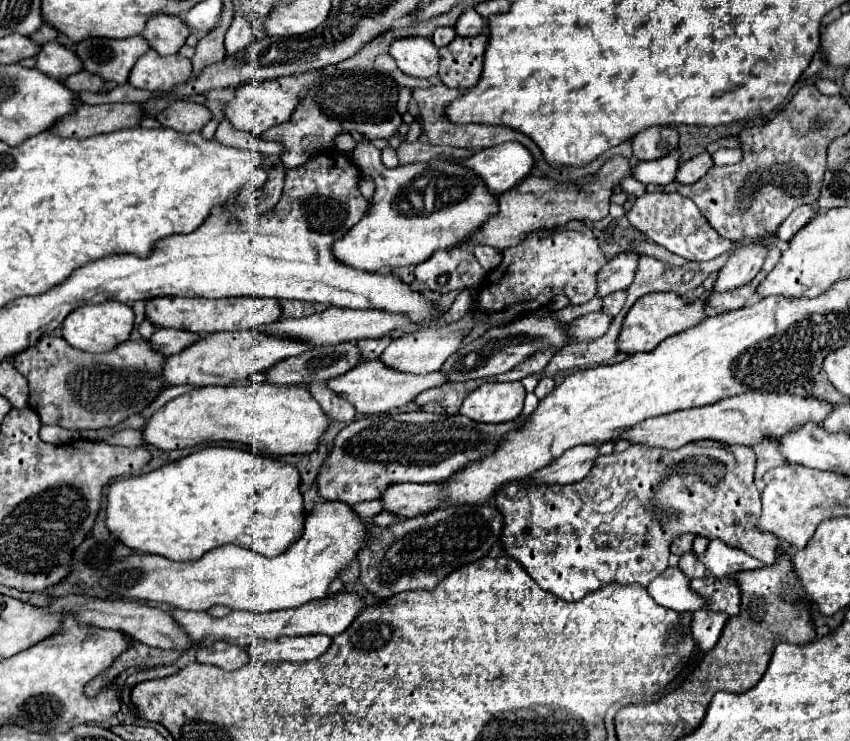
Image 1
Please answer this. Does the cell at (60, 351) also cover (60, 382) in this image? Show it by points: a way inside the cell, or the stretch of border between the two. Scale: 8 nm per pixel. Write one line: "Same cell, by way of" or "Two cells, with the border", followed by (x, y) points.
Same cell, by way of (64, 367)

